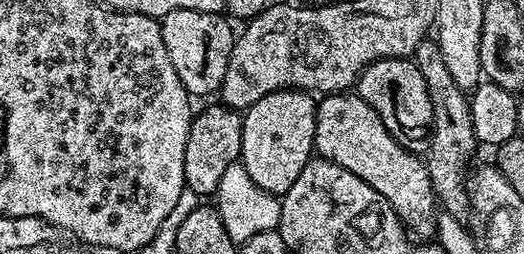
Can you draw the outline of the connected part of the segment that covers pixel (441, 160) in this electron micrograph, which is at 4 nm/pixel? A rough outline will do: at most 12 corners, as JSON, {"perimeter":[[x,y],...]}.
{"perimeter":[[437,40],[413,63],[432,99],[426,170],[437,204],[470,212],[462,157],[480,142],[467,94],[452,79]]}

